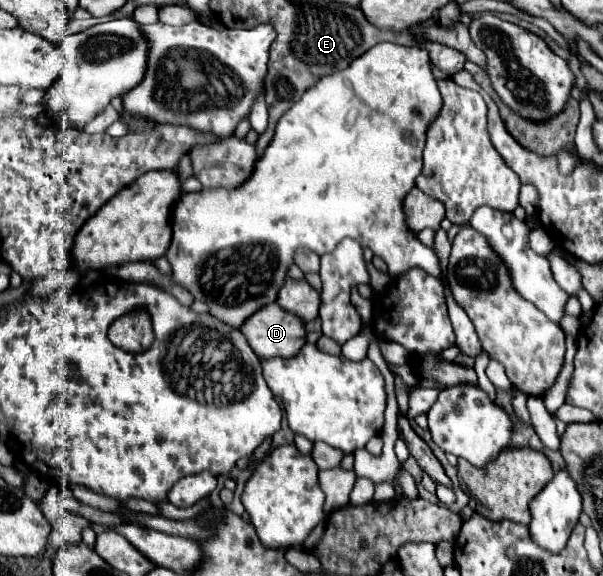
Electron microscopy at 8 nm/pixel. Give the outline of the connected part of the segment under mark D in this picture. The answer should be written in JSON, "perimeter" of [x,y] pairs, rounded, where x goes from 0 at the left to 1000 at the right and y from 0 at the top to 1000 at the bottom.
{"perimeter":[[[458,524],[438,531],[425,545],[418,545],[405,559],[398,576],[408,583],[408,590],[415,594],[415,604],[431,622],[454,622],[454,618],[461,618],[461,622],[484,622],[507,597],[507,559],[498,549],[468,538]]]}

